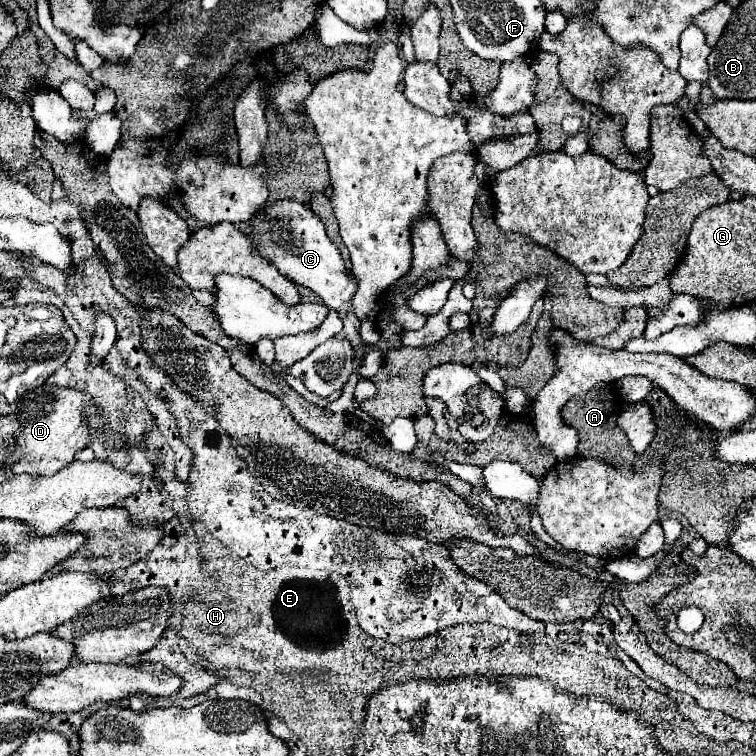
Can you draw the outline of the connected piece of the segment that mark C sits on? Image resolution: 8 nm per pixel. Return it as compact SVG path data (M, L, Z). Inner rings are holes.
M294 199L274 201L270 207L264 205L258 211L248 231L254 233L254 245L258 247L258 251L262 251L262 255L266 255L266 259L270 259L284 277L312 289L316 295L320 295L320 299L328 307L336 309L342 315L344 321L342 333L352 343L358 365L362 367L362 359L366 357L370 345L364 343L364 339L360 337L360 321L352 313L352 305L350 305L358 289L358 279L354 279L354 275L344 267L344 259L340 251L328 239L320 219L312 213L312 209Z

